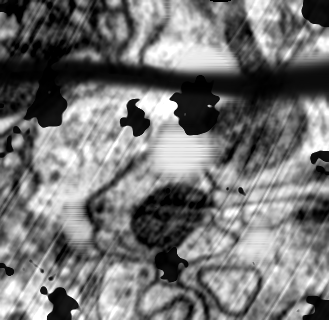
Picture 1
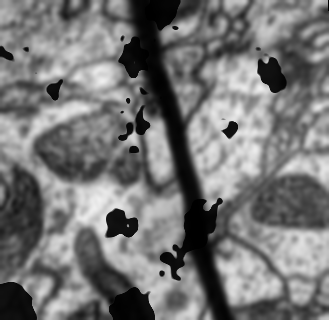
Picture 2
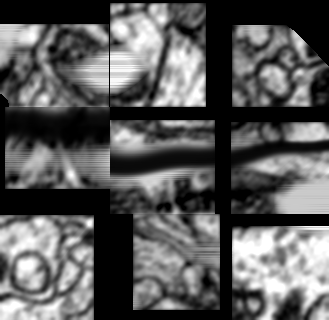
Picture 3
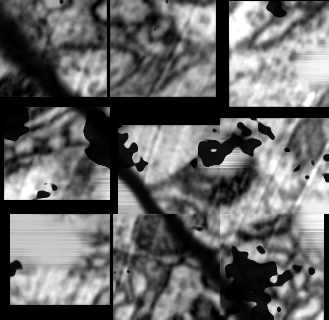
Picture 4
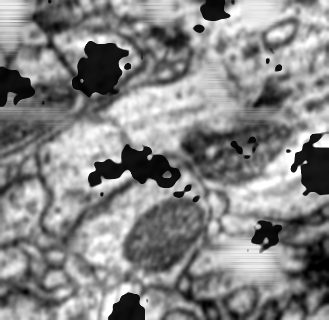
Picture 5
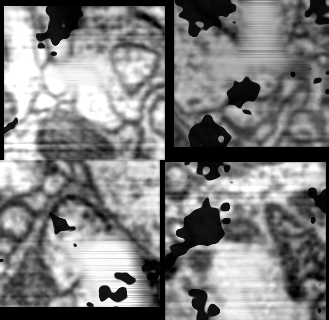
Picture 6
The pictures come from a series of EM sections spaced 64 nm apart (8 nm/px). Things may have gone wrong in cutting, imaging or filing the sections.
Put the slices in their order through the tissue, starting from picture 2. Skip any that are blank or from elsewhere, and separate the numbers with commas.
2, 1, 6, 5, 3, 4

